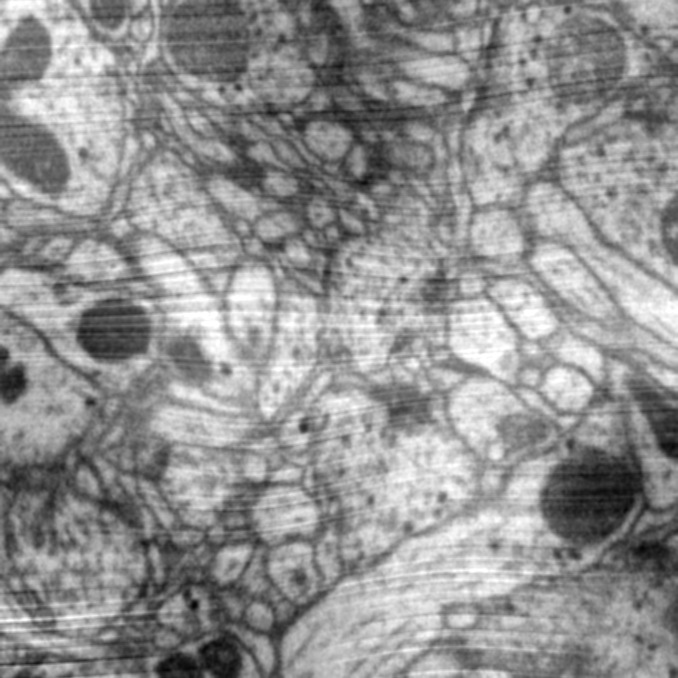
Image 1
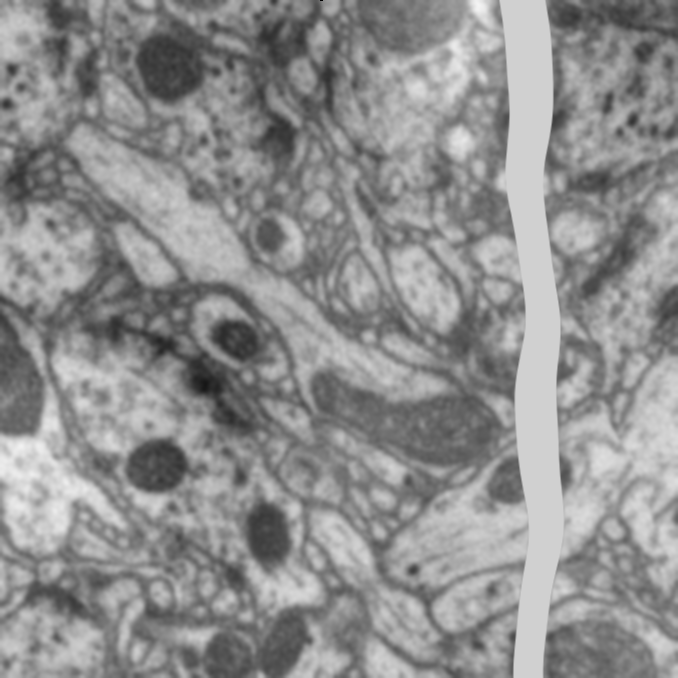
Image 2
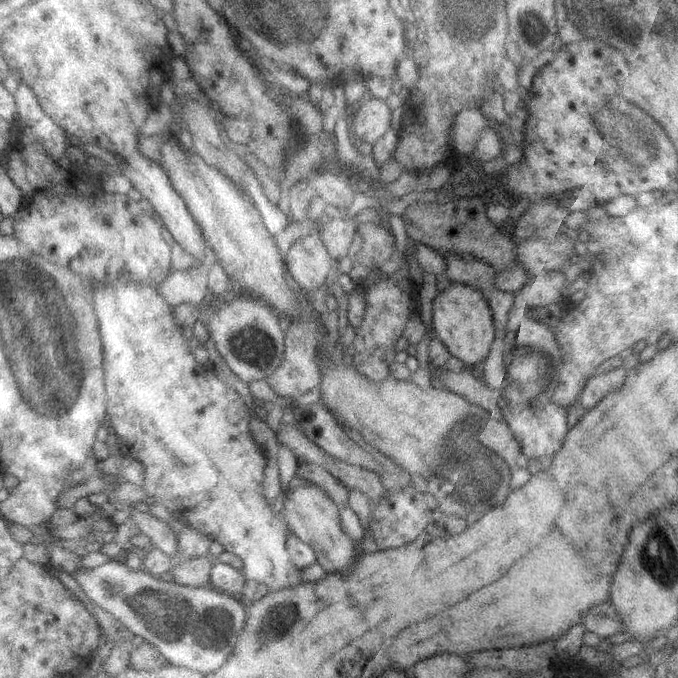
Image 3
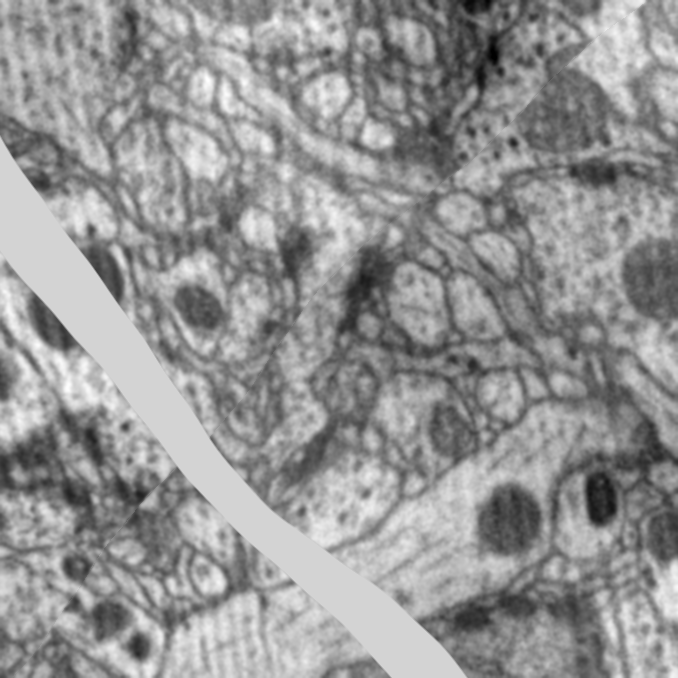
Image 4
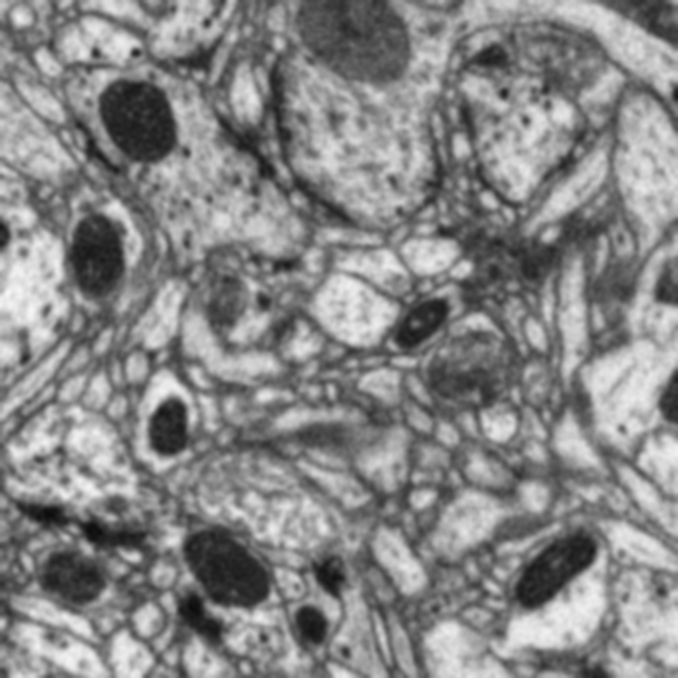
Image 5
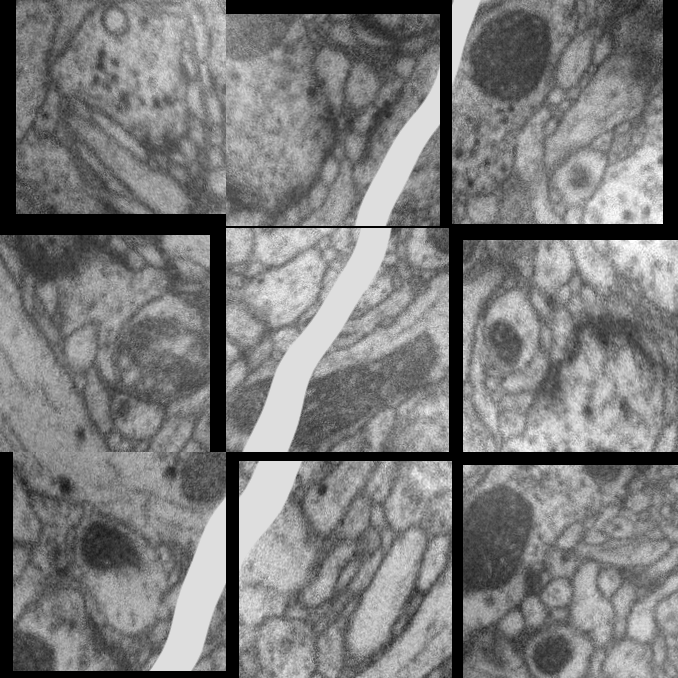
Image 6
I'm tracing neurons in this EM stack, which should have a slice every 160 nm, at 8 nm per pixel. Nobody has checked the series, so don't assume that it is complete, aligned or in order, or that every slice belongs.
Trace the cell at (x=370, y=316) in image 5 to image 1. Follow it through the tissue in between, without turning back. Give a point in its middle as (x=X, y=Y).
(x=480, y=338)

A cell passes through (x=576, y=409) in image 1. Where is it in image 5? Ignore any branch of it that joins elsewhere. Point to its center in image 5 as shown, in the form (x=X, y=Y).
(x=499, y=424)

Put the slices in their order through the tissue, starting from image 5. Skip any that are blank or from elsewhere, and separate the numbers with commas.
5, 6, 2, 3, 4, 1

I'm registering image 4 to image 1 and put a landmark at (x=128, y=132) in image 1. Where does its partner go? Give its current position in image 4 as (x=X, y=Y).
(x=120, y=74)

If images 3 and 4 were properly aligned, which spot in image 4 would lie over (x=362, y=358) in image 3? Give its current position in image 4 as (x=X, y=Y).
(x=299, y=343)

